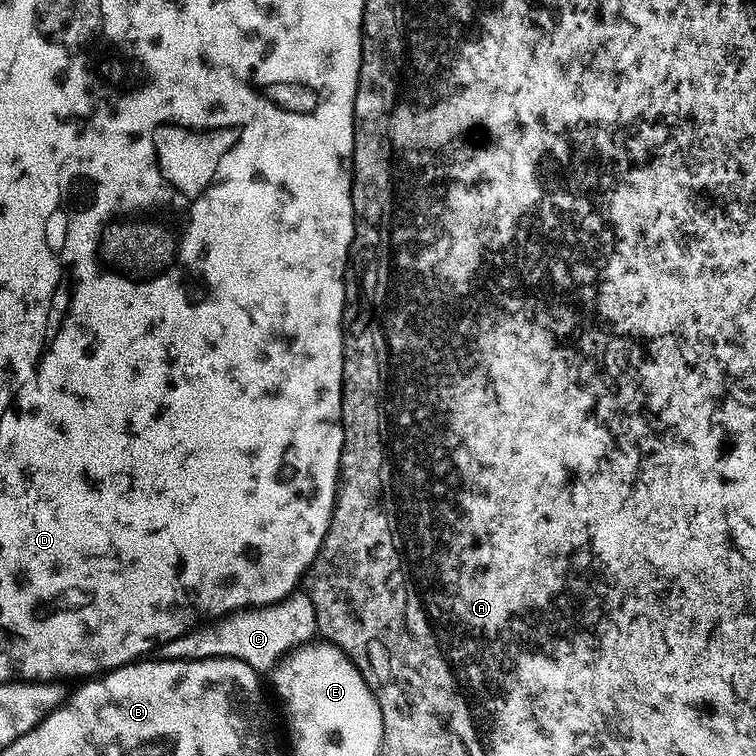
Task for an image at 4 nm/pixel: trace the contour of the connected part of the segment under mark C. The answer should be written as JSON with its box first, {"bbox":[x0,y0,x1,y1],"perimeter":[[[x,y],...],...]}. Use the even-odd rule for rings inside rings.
{"bbox":[158,590,316,674],"perimeter":[[[297,590],[276,604],[263,604],[261,608],[241,608],[239,612],[230,612],[219,620],[205,623],[187,632],[185,636],[159,645],[158,652],[165,660],[234,658],[246,662],[255,672],[268,674],[288,653],[309,643],[316,635],[314,602],[308,597],[307,591]]]}

